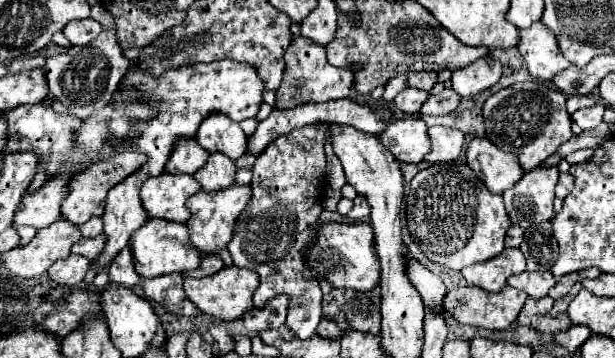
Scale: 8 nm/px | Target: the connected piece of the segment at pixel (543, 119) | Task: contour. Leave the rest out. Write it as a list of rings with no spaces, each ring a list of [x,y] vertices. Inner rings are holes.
[[[546,81],[514,83],[496,91],[482,105],[488,139],[506,153],[514,153],[524,171],[536,169],[548,159],[564,141],[572,137],[570,115],[566,111],[566,95]]]

